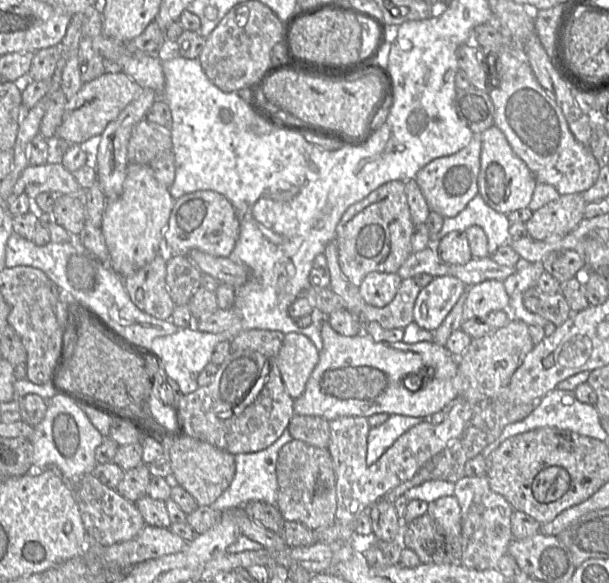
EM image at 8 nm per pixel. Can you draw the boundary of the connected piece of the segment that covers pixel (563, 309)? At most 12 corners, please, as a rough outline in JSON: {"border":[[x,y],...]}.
{"border":[[560,291],[523,293],[529,311],[557,327],[572,315]]}

